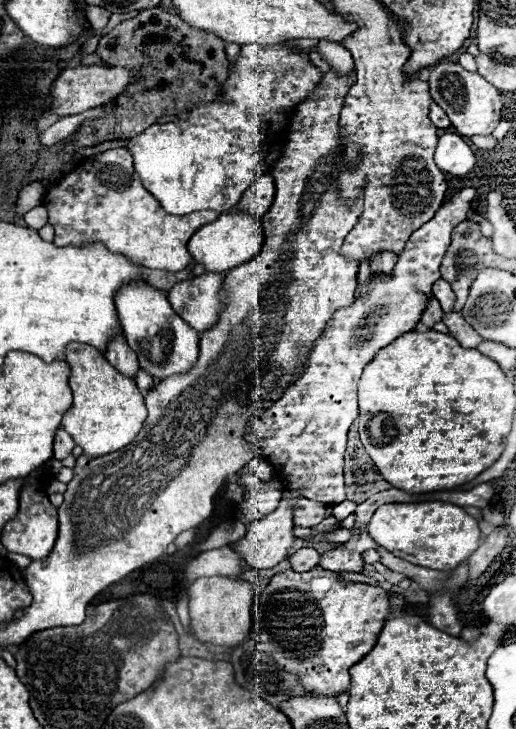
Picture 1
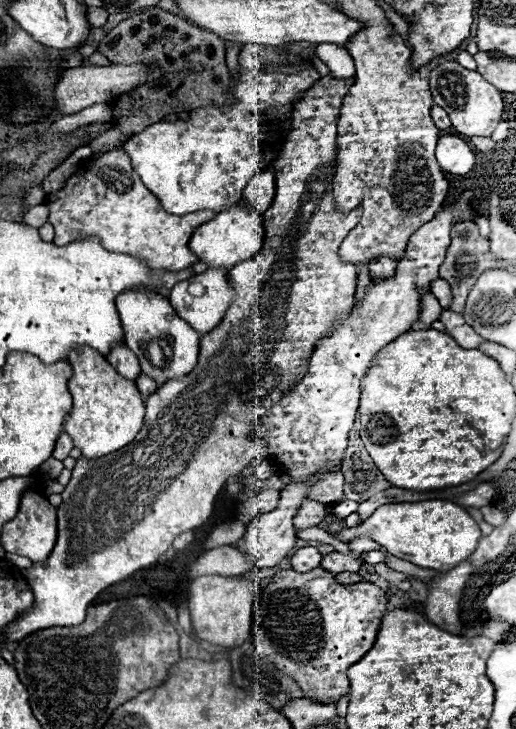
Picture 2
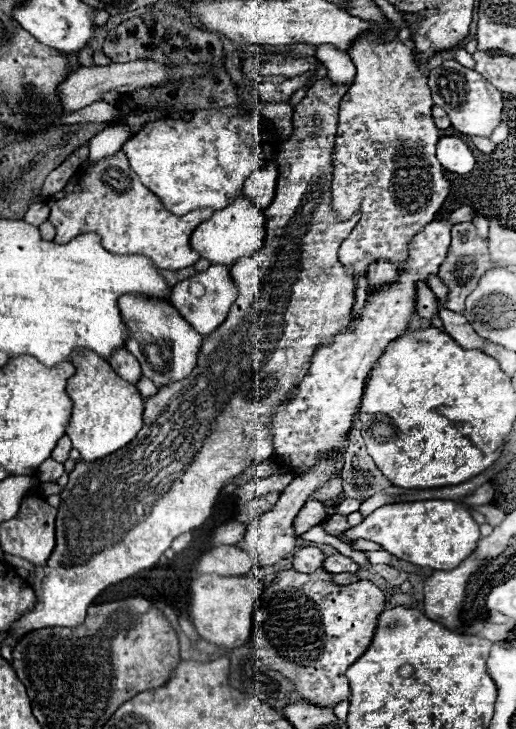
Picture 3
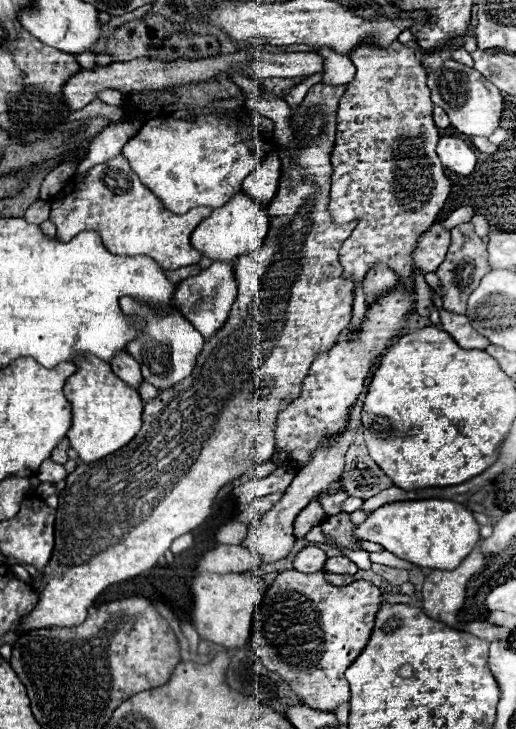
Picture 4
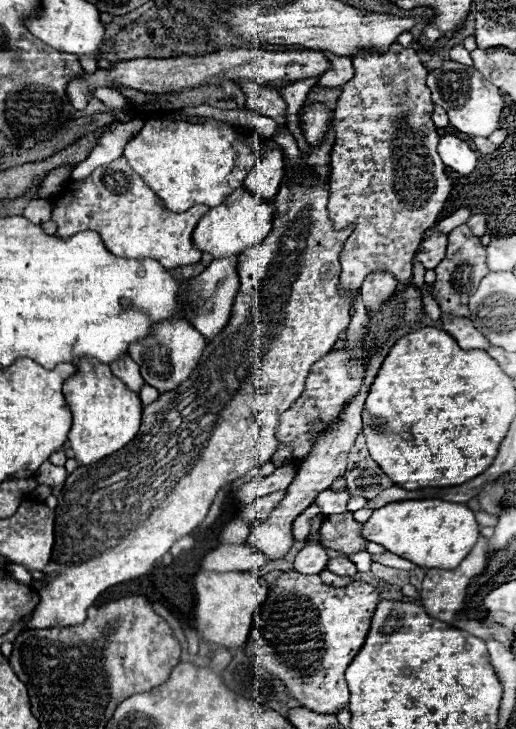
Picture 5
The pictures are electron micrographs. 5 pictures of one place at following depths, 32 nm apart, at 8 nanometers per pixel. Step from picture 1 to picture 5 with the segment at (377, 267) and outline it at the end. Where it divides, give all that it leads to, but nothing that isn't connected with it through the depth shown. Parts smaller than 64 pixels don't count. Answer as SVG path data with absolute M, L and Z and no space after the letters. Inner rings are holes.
M384 270L380 272L374 272L374 274L368 274L366 280L362 282L362 300L364 300L364 306L368 312L374 312L378 310L386 298L390 298L396 290L398 282L392 274L386 274Z

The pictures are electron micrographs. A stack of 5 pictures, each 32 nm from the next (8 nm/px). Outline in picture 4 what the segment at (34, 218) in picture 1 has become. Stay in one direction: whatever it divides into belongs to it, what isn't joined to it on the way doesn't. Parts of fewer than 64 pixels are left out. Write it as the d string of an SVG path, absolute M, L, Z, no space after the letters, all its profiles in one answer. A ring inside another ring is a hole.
M38 200L38 202L34 202L34 204L26 210L24 220L26 220L26 222L32 222L32 224L38 226L38 224L46 222L48 216L50 216L50 204L44 202L44 200Z

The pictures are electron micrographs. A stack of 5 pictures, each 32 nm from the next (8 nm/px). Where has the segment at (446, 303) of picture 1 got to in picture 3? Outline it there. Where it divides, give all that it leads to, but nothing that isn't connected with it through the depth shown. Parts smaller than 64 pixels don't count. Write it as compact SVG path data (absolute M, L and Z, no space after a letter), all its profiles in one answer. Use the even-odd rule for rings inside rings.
M432 276L432 278L428 280L428 286L432 288L432 292L436 294L436 298L438 298L438 300L440 300L440 304L444 306L444 304L446 304L446 294L448 294L446 284L444 284L438 276Z

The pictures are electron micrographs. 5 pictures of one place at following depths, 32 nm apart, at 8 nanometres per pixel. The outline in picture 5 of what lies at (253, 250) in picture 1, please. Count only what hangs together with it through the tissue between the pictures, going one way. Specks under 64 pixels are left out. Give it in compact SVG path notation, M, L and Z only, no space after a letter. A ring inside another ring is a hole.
M238 188L224 204L212 208L194 228L192 242L198 250L208 252L212 258L226 258L242 254L260 244L272 230L272 202L262 202L244 188Z

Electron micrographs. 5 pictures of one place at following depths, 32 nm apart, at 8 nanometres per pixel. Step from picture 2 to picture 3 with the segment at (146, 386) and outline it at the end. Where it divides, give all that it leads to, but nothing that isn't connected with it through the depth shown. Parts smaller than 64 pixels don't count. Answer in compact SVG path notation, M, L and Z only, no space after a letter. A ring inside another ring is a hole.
M144 376L138 380L138 390L140 390L140 394L142 394L142 398L146 400L146 398L150 398L150 396L154 396L156 392L158 392L158 386L154 386L154 382L150 382L150 380L146 380Z

